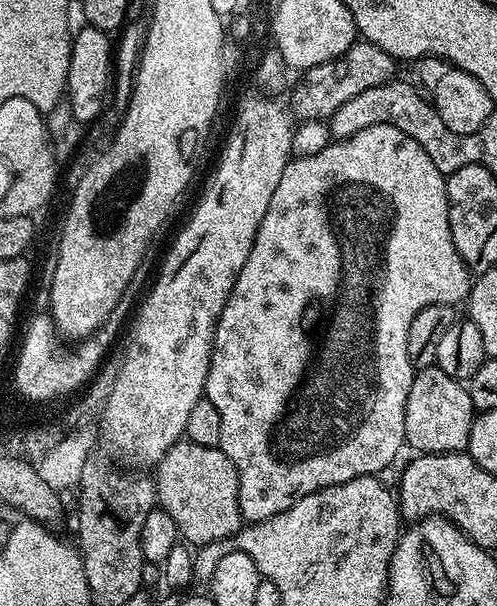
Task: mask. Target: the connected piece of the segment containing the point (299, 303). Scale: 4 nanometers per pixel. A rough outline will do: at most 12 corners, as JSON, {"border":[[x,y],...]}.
{"border":[[374,125],[288,161],[205,395],[244,522],[405,449],[472,274]]}

